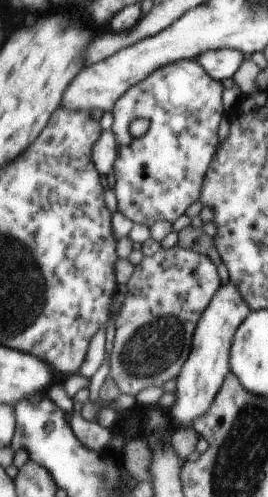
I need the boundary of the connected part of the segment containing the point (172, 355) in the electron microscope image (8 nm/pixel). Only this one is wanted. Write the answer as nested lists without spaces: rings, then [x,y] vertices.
[[[175,245],[169,249],[161,248],[151,257],[143,257],[129,281],[125,303],[115,322],[109,375],[121,392],[135,396],[145,387],[162,386],[165,381],[171,381],[178,376],[179,370],[190,352],[193,327],[195,327],[199,315],[209,305],[217,287],[219,287],[219,279],[215,273],[215,265],[206,255],[193,253],[193,251]]]

